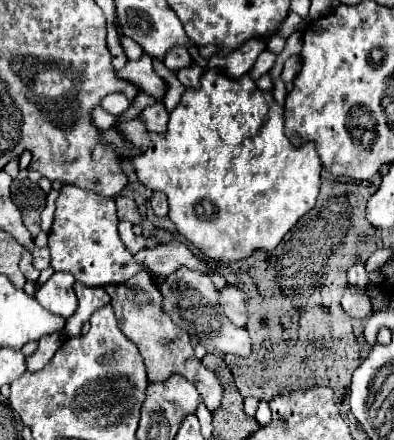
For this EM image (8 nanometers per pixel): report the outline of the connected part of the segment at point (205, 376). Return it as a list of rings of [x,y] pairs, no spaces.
[[[138,272],[128,282],[124,282],[124,284],[108,284],[108,286],[104,286],[104,290],[110,296],[110,304],[114,308],[120,330],[130,340],[136,342],[136,346],[138,346],[138,350],[140,350],[140,354],[144,358],[148,380],[158,382],[158,380],[164,380],[170,374],[178,372],[198,388],[200,396],[204,398],[204,402],[208,406],[208,410],[214,412],[220,406],[220,400],[222,400],[222,386],[218,384],[214,372],[204,368],[202,362],[194,356],[190,336],[186,332],[182,332],[182,330],[178,330],[178,328],[168,330],[164,326],[164,318],[162,318],[164,312],[160,308],[162,296],[160,296],[156,284],[152,282],[152,278],[146,276],[146,272]]]

